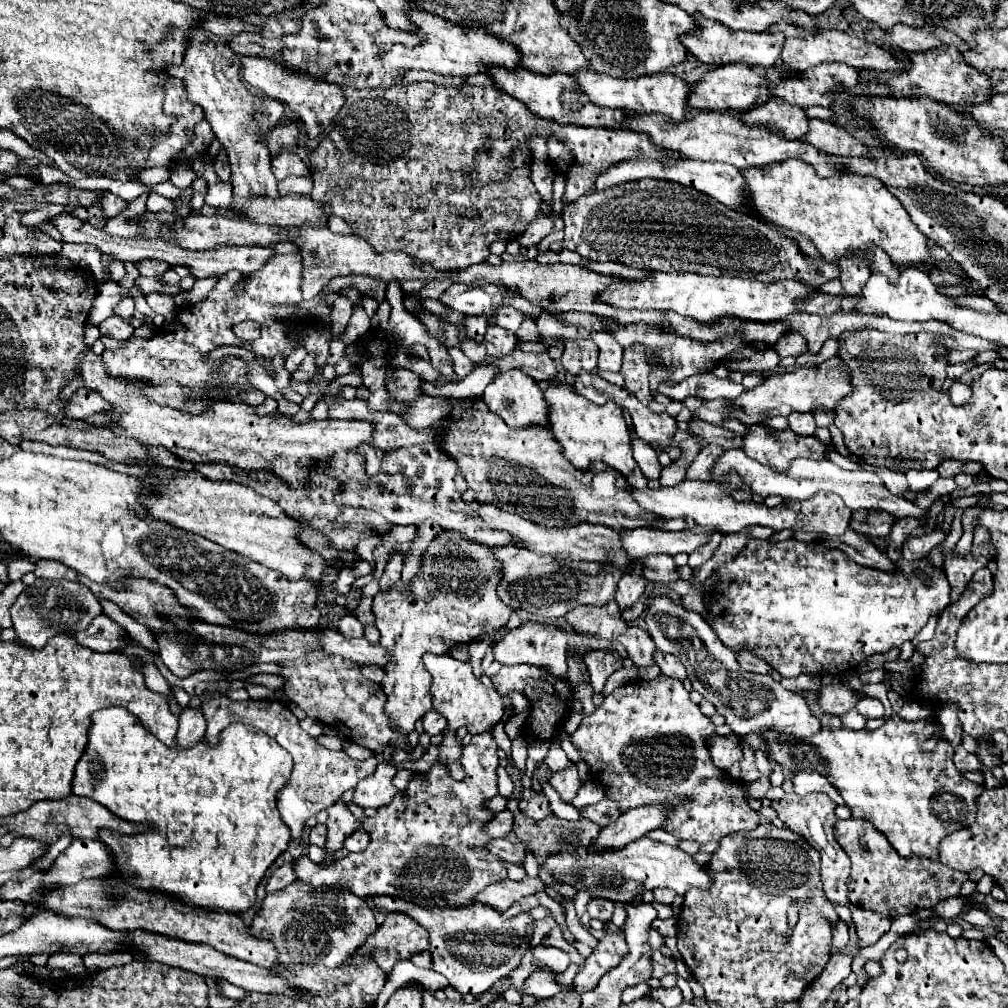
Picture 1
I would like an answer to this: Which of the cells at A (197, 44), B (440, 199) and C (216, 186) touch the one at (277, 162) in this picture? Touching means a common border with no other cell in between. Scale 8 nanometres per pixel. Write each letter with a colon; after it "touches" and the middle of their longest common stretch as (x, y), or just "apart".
A: touches (271, 169)
B: touches (308, 168)
C: apart

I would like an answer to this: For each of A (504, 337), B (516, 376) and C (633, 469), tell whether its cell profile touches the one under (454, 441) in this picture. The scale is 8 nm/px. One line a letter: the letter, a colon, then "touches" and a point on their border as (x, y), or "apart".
A: apart
B: touches (506, 423)
C: touches (591, 464)

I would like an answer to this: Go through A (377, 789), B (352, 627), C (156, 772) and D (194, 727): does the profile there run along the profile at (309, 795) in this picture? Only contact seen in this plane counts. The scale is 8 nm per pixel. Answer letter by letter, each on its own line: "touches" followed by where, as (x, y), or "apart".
A: touches (366, 776)
B: apart
C: touches (282, 748)
D: touches (205, 723)

